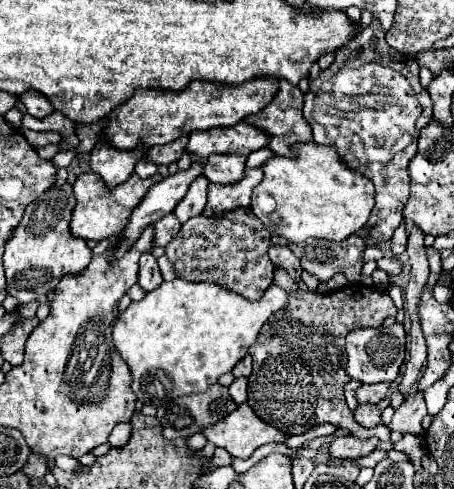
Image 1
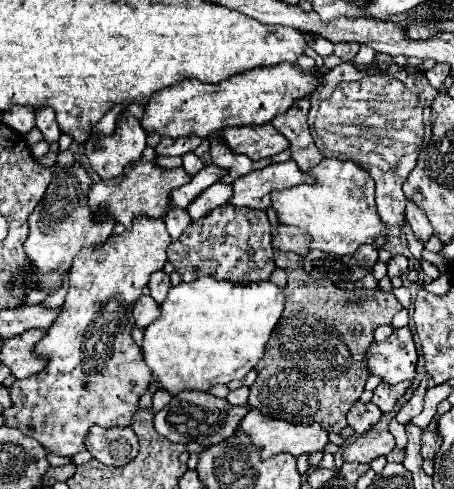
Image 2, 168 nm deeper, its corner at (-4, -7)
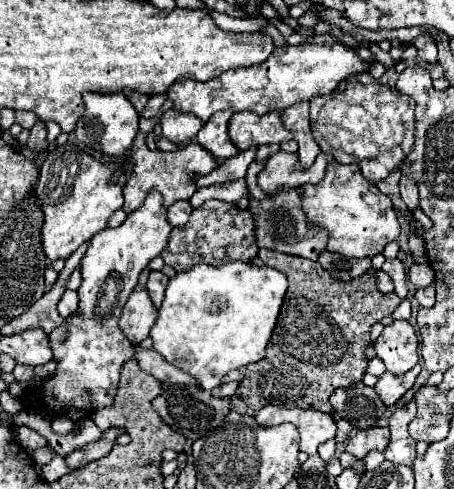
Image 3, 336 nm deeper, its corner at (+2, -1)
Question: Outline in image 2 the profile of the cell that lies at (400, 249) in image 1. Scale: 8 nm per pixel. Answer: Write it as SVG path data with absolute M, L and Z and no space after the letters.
M397 254L387 262L387 266L389 266L389 278L391 276L401 276L401 274L405 274L409 270L409 260L407 260L407 256Z

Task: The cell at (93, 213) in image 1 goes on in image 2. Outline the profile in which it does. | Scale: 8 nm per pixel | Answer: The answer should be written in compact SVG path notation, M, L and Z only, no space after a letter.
M145 158L133 162L127 166L127 174L121 176L119 180L99 180L91 186L89 190L89 206L95 212L95 220L103 222L105 218L123 224L127 230L131 228L131 222L139 216L149 216L149 218L161 218L167 208L169 208L169 192L173 188L179 188L187 184L191 176L183 168L175 170L165 170L157 166L155 162L147 162Z

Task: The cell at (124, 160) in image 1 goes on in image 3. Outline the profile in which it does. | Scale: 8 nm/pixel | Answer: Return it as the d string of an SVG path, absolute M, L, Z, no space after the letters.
M85 92L83 102L85 102L85 112L77 120L75 128L79 142L111 156L123 156L131 148L133 138L139 132L139 114L135 112L133 104L127 100L123 92L113 92L113 94Z

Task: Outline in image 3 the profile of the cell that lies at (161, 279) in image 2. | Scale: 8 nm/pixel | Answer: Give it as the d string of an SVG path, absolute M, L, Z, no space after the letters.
M151 272L151 274L149 274L147 292L149 292L149 296L151 296L151 300L153 300L153 304L155 304L157 308L159 308L161 302L163 302L167 282L169 282L169 278L167 278L163 272Z

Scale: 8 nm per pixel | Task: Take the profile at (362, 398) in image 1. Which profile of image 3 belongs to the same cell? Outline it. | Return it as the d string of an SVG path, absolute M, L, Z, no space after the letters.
M415 366L405 376L395 376L391 372L385 372L375 386L375 390L381 396L381 400L385 402L385 406L395 406L397 400L415 384L415 378L419 372L421 372L421 366Z

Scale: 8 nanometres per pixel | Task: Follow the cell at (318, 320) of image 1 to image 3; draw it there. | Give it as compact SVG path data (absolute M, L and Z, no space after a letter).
M259 250L259 258L263 264L281 270L289 280L289 290L283 300L283 308L273 330L273 336L267 346L267 356L261 362L249 364L245 378L239 382L237 392L231 396L231 410L239 414L253 416L267 404L273 406L289 406L289 408L313 408L321 412L333 412L329 404L329 394L337 388L347 388L353 382L359 382L367 370L365 348L369 346L369 330L381 318L391 316L399 306L399 296L395 292L383 294L377 288L377 280L373 272L365 272L349 282L341 282L331 278L331 274L319 264L299 256L287 256L273 250Z

